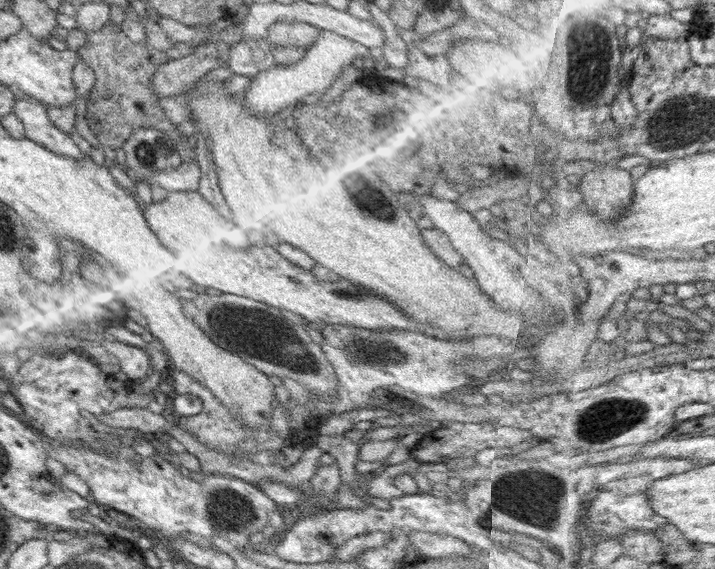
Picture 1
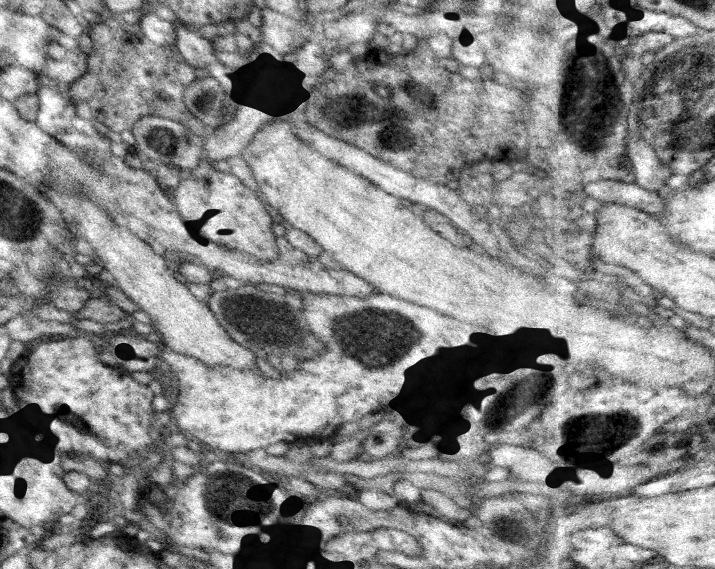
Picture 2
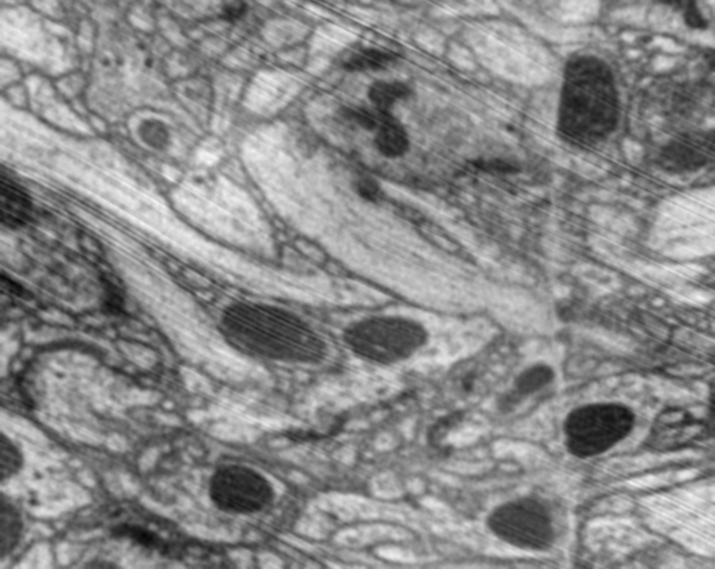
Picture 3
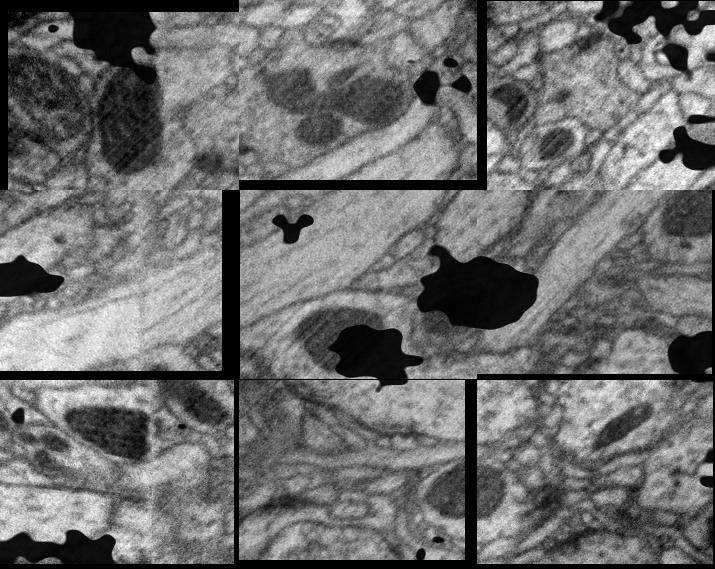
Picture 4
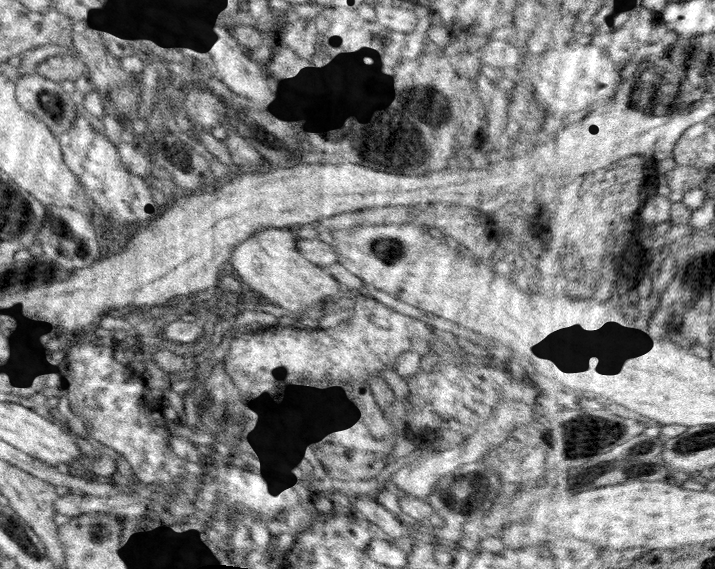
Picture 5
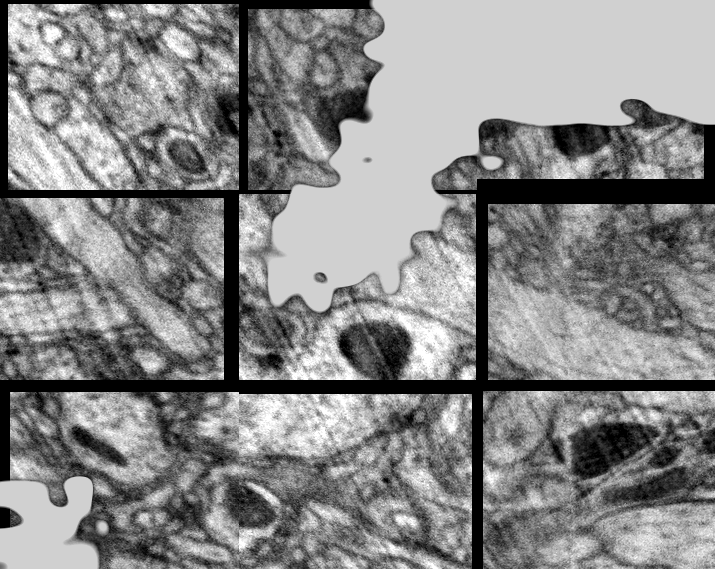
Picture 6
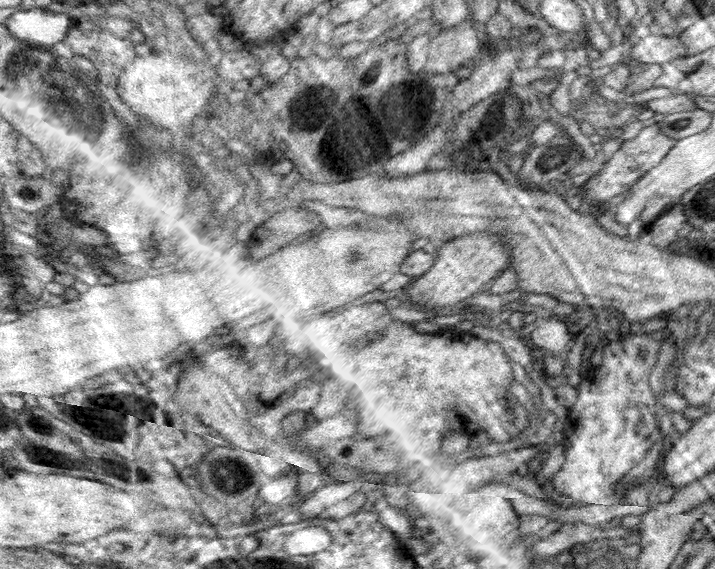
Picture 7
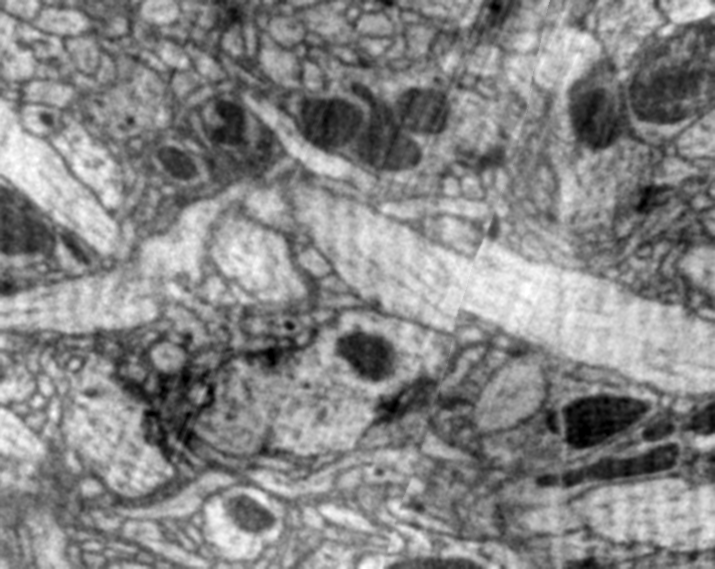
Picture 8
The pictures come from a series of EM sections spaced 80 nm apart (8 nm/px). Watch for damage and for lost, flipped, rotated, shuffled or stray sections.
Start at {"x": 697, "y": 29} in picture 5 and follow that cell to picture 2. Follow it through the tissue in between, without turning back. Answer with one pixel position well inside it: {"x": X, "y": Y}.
{"x": 649, "y": 21}

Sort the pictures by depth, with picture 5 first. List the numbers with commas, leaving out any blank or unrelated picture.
5, 7, 8, 6, 4, 2, 3, 1

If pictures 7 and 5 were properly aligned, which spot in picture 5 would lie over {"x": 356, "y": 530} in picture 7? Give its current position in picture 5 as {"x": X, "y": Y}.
{"x": 338, "y": 539}

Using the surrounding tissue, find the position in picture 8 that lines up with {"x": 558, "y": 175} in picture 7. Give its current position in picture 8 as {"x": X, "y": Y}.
{"x": 177, "y": 185}

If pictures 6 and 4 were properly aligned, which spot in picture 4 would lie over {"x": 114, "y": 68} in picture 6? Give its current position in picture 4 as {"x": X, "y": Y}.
{"x": 618, "y": 69}

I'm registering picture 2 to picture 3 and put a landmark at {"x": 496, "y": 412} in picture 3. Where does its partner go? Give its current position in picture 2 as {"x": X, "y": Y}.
{"x": 489, "y": 417}

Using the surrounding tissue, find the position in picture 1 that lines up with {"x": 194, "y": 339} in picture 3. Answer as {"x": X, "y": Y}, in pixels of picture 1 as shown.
{"x": 185, "y": 338}

